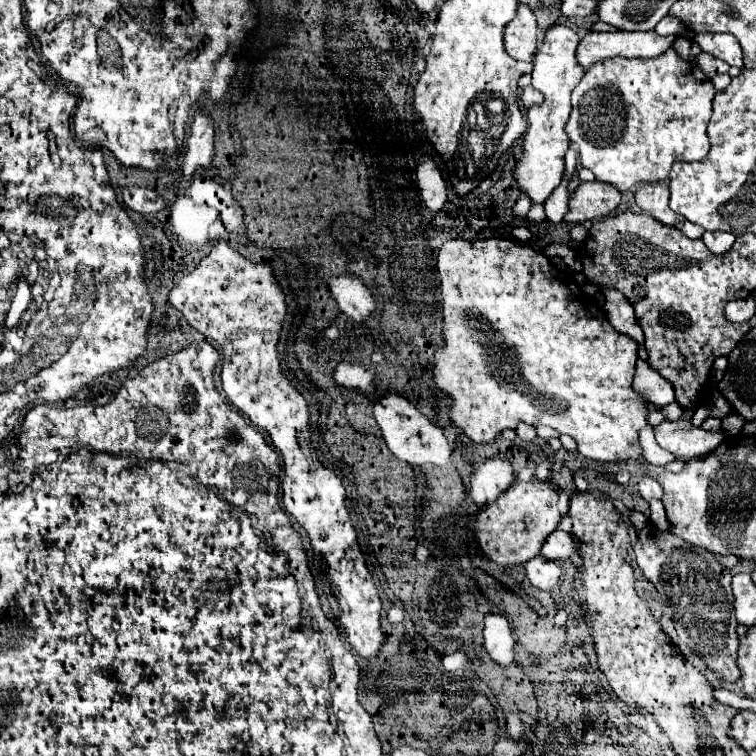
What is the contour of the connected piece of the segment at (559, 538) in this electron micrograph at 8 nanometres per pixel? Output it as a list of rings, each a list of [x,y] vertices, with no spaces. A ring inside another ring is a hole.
[[[552,532],[546,538],[540,556],[544,556],[546,560],[558,560],[558,558],[570,558],[574,552],[576,552],[576,542],[566,532]]]

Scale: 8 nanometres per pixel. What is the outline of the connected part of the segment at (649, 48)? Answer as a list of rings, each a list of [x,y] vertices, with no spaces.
[[[592,32],[586,34],[578,46],[578,62],[588,68],[594,62],[628,56],[628,58],[654,58],[664,54],[674,42],[674,36],[658,36],[652,32]]]

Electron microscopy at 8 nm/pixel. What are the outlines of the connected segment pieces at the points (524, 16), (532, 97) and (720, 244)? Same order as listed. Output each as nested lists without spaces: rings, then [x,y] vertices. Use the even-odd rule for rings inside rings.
[[[520,4],[514,20],[510,20],[504,28],[504,48],[514,60],[530,62],[534,58],[538,46],[538,24],[534,12]]]
[[[532,86],[524,88],[524,92],[522,92],[522,104],[524,104],[526,108],[530,108],[530,106],[534,106],[534,104],[538,104],[538,102],[542,102],[542,94],[538,94],[538,90],[534,90]]]
[[[704,232],[704,236],[702,236],[702,242],[706,244],[706,248],[714,254],[728,252],[732,248],[734,240],[736,240],[734,234],[726,234],[726,232],[710,232],[710,234]]]

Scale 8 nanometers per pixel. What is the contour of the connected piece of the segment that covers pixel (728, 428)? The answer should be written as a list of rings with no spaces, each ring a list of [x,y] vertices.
[[[728,414],[724,420],[722,420],[722,430],[728,432],[728,434],[738,434],[744,426],[744,418],[738,416],[738,414]]]

